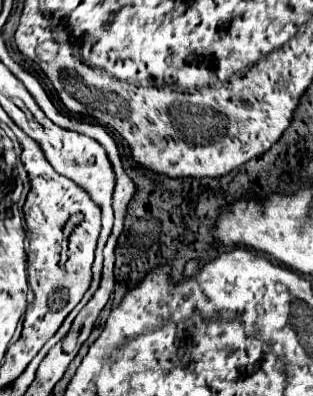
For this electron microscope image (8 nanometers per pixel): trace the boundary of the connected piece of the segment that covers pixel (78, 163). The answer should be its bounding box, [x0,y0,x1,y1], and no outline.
[16,94,114,230]

